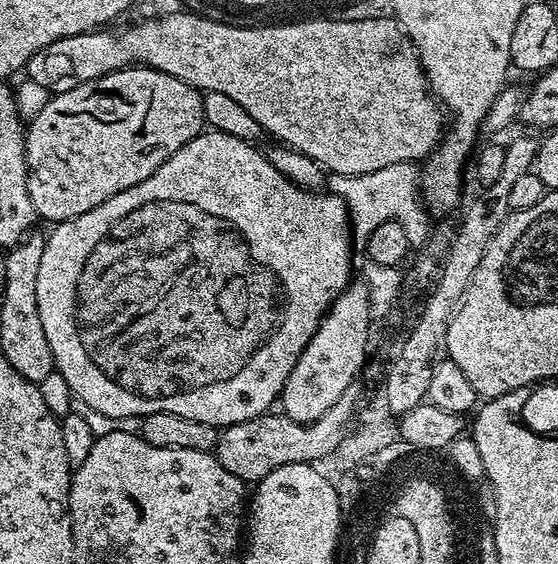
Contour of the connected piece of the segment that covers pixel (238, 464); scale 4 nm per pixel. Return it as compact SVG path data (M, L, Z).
M353 385L312 423L299 423L283 413L265 413L250 421L238 421L234 425L223 428L216 436L214 454L222 469L234 473L246 485L261 483L274 469L282 469L282 465L298 465L313 463L318 457L337 450L344 436L349 433L354 423L354 416L362 403L359 386Z

